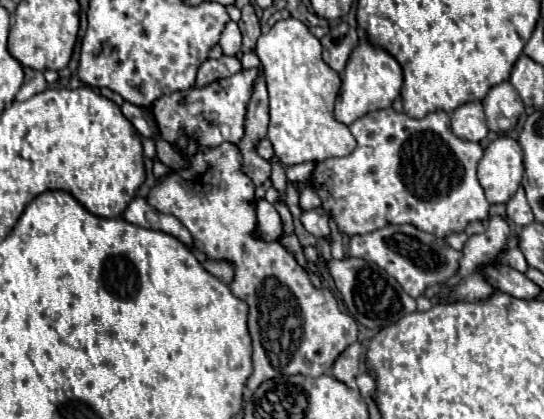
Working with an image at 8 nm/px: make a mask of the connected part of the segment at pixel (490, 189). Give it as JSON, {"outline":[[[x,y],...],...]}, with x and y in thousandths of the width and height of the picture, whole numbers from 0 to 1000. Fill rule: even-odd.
{"outline":[[[934,325],[912,329],[879,391],[879,430],[901,487],[930,487],[963,420],[960,353]]]}

